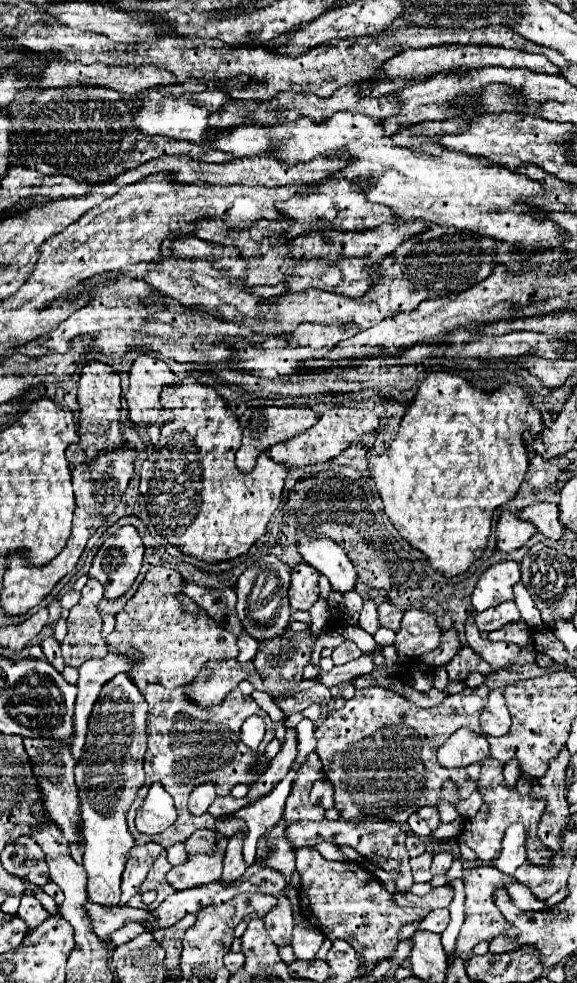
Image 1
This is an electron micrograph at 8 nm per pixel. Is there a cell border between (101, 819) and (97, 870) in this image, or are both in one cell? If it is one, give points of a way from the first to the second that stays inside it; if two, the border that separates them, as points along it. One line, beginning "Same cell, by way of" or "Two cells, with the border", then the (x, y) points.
Same cell, by way of (98, 845)

